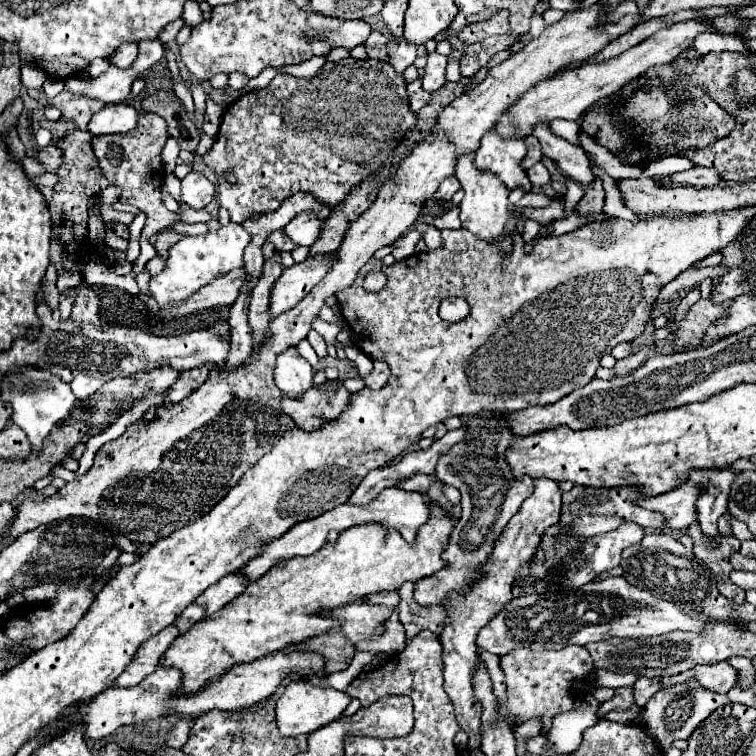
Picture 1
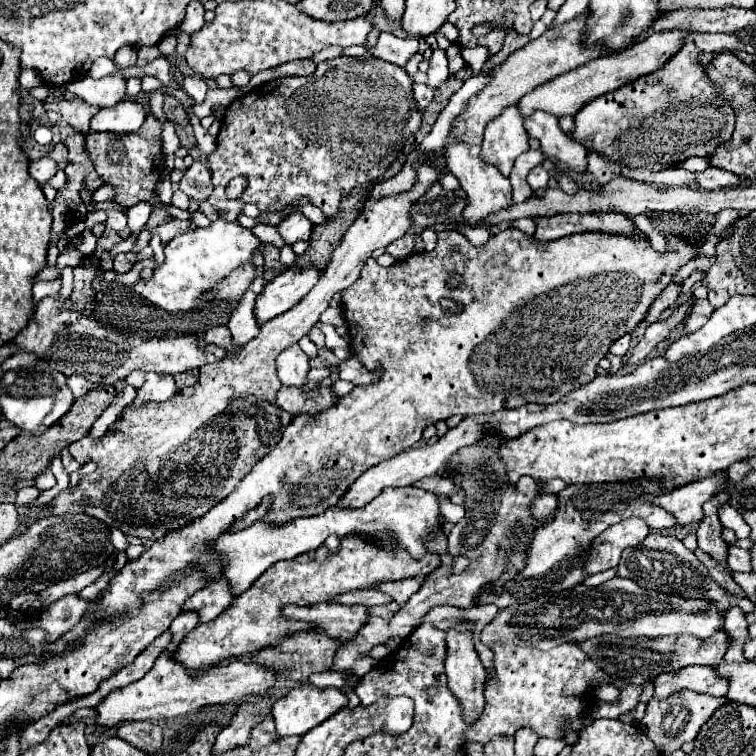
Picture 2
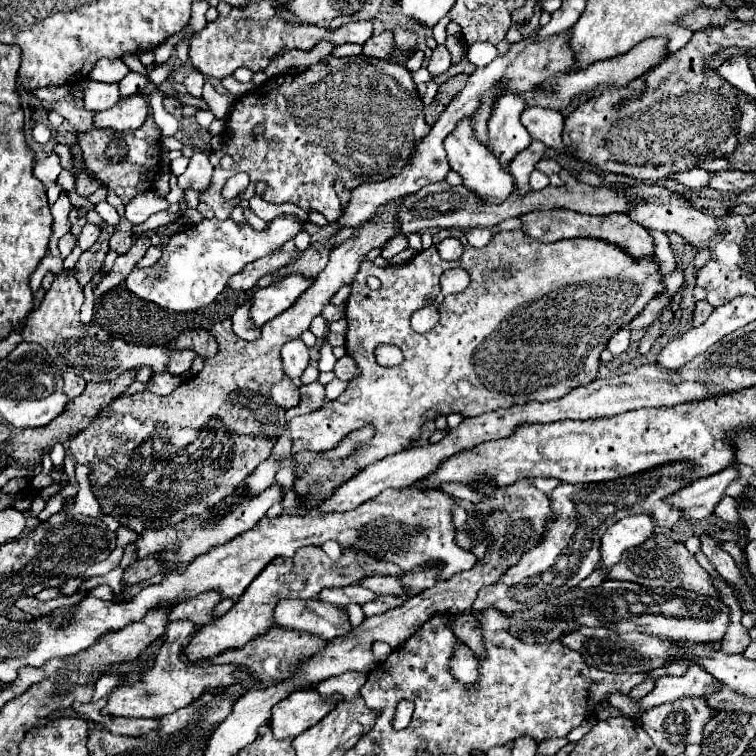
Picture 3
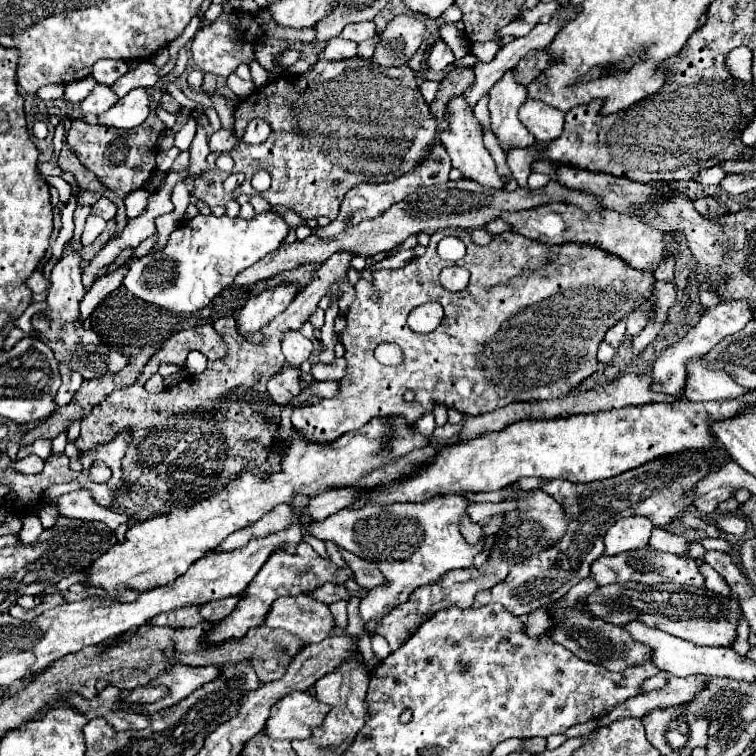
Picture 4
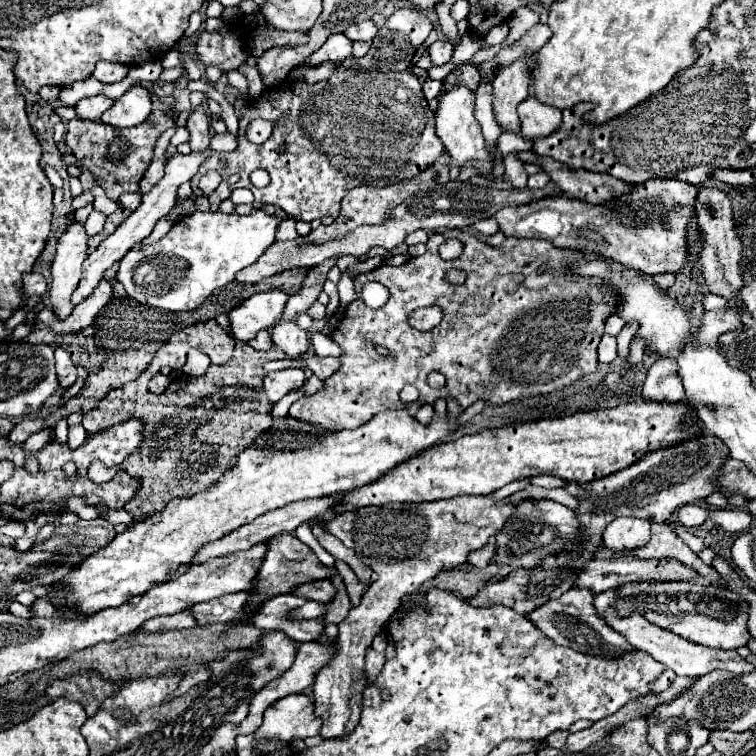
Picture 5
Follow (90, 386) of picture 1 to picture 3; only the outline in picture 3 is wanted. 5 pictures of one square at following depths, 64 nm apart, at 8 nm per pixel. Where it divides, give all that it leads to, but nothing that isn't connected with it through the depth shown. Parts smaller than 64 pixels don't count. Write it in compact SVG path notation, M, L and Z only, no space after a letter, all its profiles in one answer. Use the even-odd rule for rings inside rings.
M64 372L62 374L64 380L64 388L66 388L66 396L72 400L76 396L82 394L82 390L86 388L86 380L76 376L76 374L70 374L70 372Z

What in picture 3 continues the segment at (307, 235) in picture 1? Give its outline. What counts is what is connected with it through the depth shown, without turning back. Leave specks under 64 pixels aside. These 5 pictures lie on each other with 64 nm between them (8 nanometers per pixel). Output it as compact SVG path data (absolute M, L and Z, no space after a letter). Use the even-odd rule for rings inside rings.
M278 216L268 224L268 230L264 232L256 232L250 224L238 224L234 220L204 220L200 224L196 224L194 228L182 230L176 236L172 236L172 240L164 246L162 258L156 262L156 266L152 268L134 268L130 272L130 276L126 278L126 286L130 292L134 292L136 296L140 296L142 300L154 302L166 310L174 310L174 312L190 312L190 310L198 310L208 306L228 284L228 278L234 276L236 272L240 272L246 264L268 256L274 248L282 248L284 242L292 240L298 232L304 232L304 222L298 216Z

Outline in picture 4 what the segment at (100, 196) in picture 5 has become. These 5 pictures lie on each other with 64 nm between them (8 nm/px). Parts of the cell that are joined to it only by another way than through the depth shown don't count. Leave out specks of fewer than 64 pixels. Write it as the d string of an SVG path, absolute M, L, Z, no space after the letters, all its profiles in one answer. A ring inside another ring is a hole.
M100 198L94 206L92 206L92 214L102 216L104 220L112 220L116 216L116 206L108 200L108 198Z

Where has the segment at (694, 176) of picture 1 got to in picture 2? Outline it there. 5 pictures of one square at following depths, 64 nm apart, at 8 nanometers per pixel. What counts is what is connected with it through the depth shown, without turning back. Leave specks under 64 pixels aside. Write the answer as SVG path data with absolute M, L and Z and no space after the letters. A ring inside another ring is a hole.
M706 168L704 172L696 172L696 182L704 190L720 190L720 188L734 188L740 186L740 180L736 174L730 174L720 168Z

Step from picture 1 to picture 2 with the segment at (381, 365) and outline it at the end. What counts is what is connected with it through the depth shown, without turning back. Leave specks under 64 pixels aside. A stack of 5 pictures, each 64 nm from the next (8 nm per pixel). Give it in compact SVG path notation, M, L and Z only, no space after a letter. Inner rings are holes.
M348 358L346 362L340 364L340 374L338 374L338 376L340 376L342 380L350 380L350 382L354 382L354 384L358 384L358 386L364 386L364 384L376 384L382 366L378 364L376 370L370 372L370 370L366 370L364 366L360 366L360 362L358 362L356 358Z

